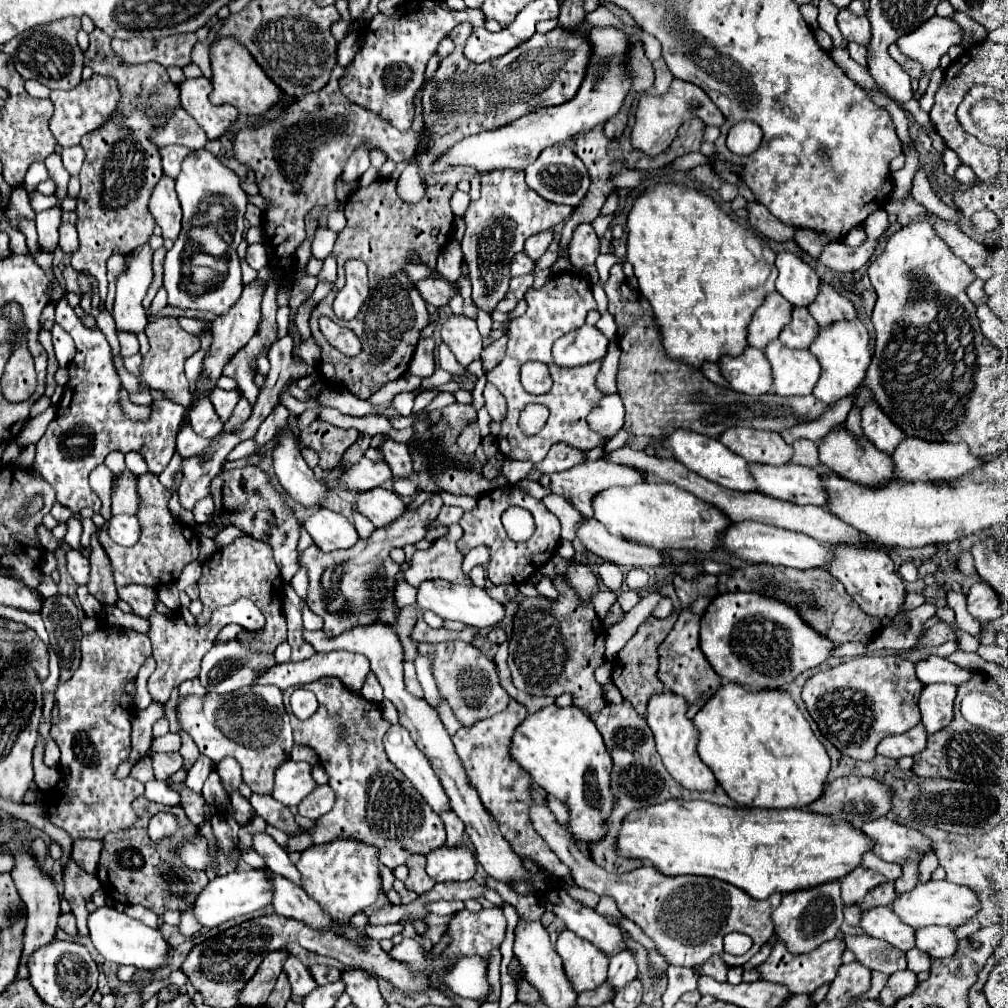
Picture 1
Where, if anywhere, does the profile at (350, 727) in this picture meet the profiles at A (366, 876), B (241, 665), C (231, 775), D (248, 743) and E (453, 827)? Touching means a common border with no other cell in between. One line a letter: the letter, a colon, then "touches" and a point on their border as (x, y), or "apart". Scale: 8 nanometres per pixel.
A: touches (354, 840)
B: apart
C: apart
D: touches (291, 728)
E: touches (444, 828)

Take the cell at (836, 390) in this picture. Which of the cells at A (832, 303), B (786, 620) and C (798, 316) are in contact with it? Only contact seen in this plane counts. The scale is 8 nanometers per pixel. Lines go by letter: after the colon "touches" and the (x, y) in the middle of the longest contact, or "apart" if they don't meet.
A: touches (838, 321)
B: apart
C: touches (815, 338)

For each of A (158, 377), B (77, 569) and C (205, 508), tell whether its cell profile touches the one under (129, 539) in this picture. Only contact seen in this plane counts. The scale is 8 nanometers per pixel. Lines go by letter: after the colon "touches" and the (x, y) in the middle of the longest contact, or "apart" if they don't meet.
A: apart
B: apart
C: apart

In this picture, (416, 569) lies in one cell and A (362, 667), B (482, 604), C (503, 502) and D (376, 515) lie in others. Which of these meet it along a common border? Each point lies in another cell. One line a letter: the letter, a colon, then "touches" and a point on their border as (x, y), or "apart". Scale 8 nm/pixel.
A: apart
B: touches (445, 581)
C: touches (458, 539)
D: apart

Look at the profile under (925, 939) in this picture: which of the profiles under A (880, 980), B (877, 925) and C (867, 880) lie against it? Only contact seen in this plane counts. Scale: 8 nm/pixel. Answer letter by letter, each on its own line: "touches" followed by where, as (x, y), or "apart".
A: apart
B: touches (914, 938)
C: apart

